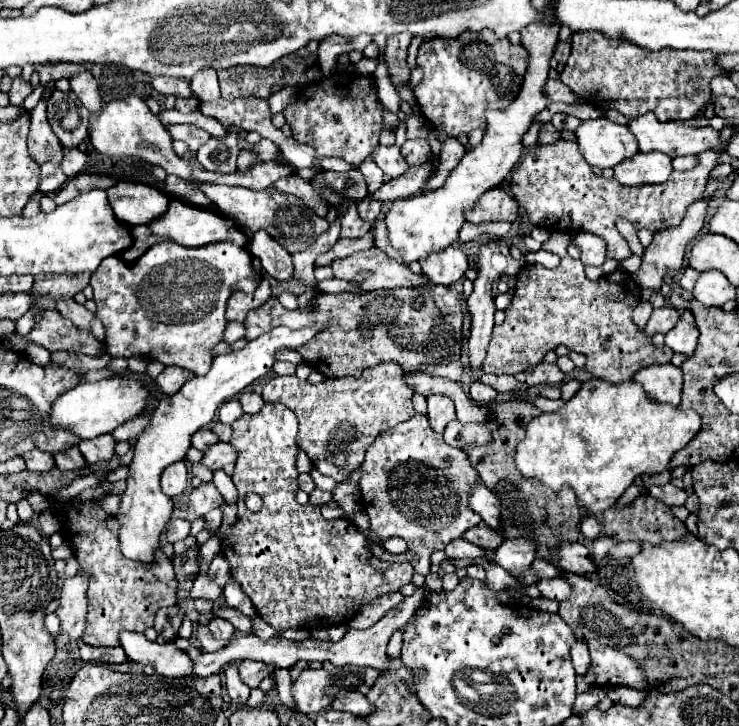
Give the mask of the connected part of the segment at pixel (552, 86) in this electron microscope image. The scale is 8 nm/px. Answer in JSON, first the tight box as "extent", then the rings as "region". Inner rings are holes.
{"extent":[544,80,576,104],"region":[[[546,80],[546,84],[544,84],[544,96],[550,102],[566,102],[566,104],[576,102],[576,96],[560,80]]]}

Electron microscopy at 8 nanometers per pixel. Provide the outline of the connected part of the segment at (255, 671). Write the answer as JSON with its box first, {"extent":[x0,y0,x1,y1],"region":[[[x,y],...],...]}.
{"extent":[240,660,274,688],"region":[[[242,660],[240,662],[240,678],[244,680],[244,684],[248,684],[250,688],[256,688],[264,676],[272,674],[274,666],[272,664],[264,664],[264,662],[254,662],[254,660]]]}

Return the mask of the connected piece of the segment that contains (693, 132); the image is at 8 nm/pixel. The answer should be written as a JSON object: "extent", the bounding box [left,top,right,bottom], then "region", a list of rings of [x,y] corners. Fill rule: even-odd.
{"extent":[628,112,718,158],"region":[[[652,112],[628,120],[628,128],[636,136],[640,152],[656,150],[676,158],[718,148],[718,132],[714,128],[690,128],[676,126],[674,122],[660,122]]]}

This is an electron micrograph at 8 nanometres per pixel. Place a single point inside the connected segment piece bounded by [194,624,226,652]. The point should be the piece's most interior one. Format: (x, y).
(203, 638)

